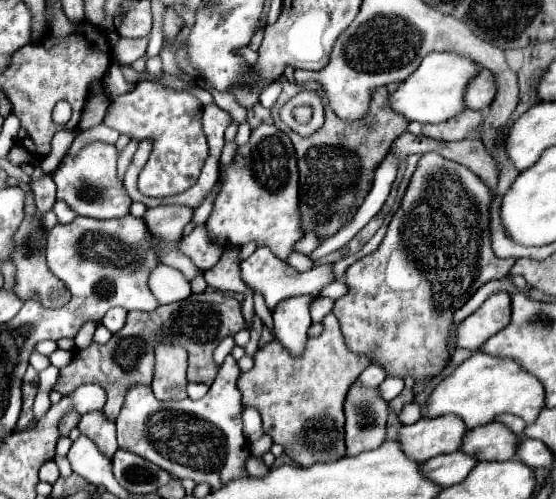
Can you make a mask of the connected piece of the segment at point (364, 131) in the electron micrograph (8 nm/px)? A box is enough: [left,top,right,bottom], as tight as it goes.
[273,75,409,237]

